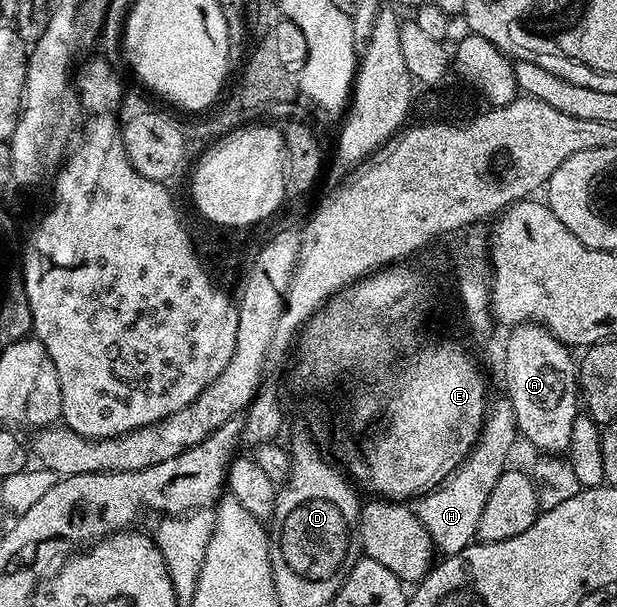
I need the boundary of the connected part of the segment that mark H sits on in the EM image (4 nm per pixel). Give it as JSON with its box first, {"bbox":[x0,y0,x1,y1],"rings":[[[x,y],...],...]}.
{"bbox":[414,397,518,556],"rings":[[[500,397],[496,404],[489,406],[484,413],[484,424],[480,435],[466,456],[464,463],[458,465],[445,477],[444,482],[419,496],[414,510],[426,533],[430,533],[433,548],[441,556],[457,555],[478,539],[478,521],[482,521],[482,509],[486,509],[486,497],[490,489],[498,485],[498,477],[506,470],[504,463],[512,446],[518,440],[514,409],[506,397]]]}

